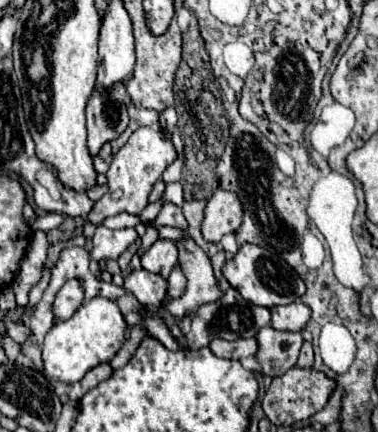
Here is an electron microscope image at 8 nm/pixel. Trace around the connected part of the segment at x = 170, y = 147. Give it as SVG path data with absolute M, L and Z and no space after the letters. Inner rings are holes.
M152 127L136 129L132 133L132 137L128 139L128 143L114 155L110 169L106 173L108 192L100 201L96 201L94 211L88 215L86 221L100 225L110 215L118 215L118 213L138 215L144 209L144 205L148 203L152 185L162 177L164 169L176 161L176 157L178 157L178 153L176 153L174 143L168 137L164 137L160 131L154 131Z

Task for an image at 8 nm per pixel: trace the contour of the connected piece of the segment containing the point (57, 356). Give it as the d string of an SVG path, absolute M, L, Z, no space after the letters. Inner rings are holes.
M104 297L90 299L88 303L82 303L80 309L70 319L56 321L54 327L48 331L42 347L44 373L56 381L76 383L92 367L100 363L110 363L112 357L124 345L126 333L128 333L128 323L124 323L124 315L120 313L114 301Z

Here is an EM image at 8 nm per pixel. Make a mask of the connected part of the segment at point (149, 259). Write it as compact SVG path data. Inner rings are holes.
M158 239L144 255L142 255L142 267L150 273L158 273L164 279L170 275L172 267L178 263L178 251L176 243L168 239Z

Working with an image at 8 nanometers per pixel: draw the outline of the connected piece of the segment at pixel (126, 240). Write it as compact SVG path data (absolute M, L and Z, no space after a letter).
M100 225L92 237L94 249L90 251L90 259L94 261L118 259L136 239L138 235L134 229L108 229Z

